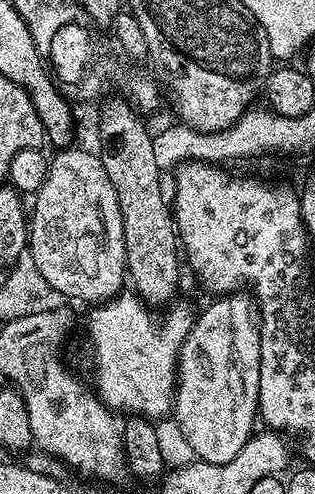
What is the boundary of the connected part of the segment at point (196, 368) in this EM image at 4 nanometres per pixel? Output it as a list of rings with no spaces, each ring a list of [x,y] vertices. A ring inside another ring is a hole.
[[[244,292],[218,296],[200,314],[196,314],[191,331],[177,356],[177,387],[173,395],[171,417],[191,445],[197,461],[212,465],[231,463],[243,443],[255,432],[259,414],[259,367],[261,366],[261,327],[252,296]]]

